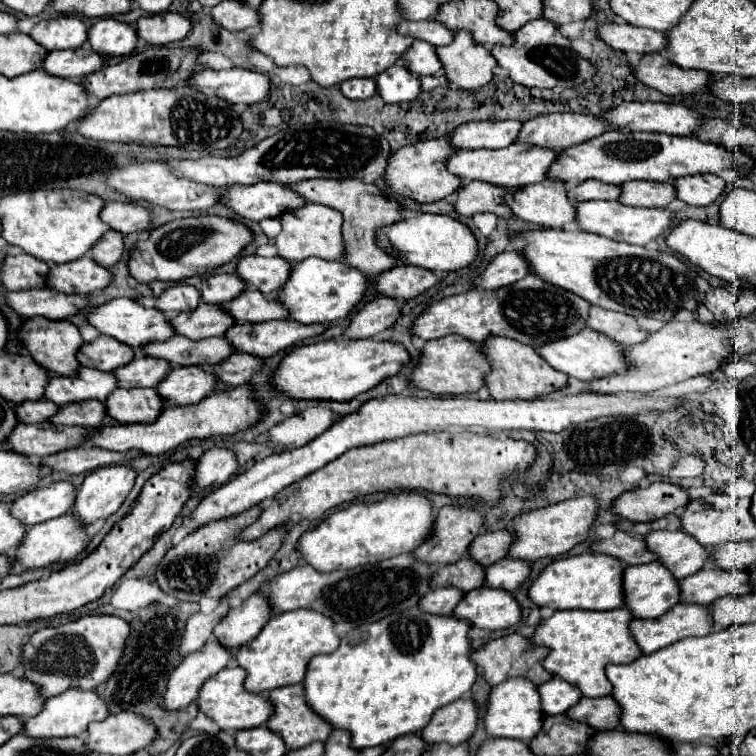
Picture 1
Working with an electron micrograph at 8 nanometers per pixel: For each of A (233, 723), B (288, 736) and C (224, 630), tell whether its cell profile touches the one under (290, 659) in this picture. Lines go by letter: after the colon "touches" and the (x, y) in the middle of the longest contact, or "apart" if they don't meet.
A: touches (244, 680)
B: touches (282, 686)
C: touches (258, 632)

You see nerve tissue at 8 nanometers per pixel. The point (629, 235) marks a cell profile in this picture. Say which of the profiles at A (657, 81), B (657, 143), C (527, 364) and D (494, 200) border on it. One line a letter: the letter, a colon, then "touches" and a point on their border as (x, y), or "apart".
A: apart
B: apart
C: apart
D: apart

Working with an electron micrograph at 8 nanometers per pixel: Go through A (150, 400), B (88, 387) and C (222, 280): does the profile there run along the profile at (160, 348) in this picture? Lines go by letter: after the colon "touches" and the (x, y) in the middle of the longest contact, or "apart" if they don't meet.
A: apart
B: apart
C: apart

